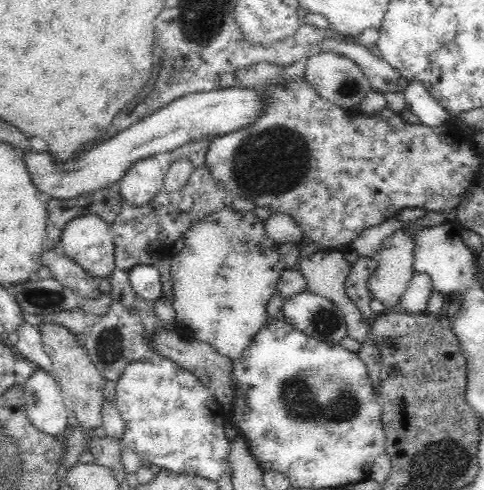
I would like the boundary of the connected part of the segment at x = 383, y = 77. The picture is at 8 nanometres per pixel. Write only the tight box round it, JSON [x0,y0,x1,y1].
[316,38,409,93]

